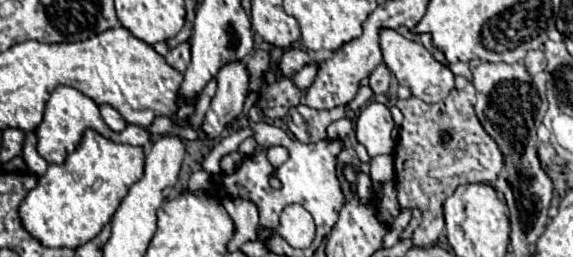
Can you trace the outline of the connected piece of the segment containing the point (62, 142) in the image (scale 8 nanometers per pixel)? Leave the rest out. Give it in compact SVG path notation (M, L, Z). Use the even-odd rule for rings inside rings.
M56 87L46 103L46 111L44 111L44 121L42 125L36 129L36 137L38 137L38 153L48 161L48 163L56 163L62 165L66 161L66 155L72 153L80 141L86 129L94 129L100 135L104 135L106 139L112 139L114 143L128 143L134 147L144 147L150 141L150 135L144 127L138 125L128 125L124 131L116 133L112 131L100 117L98 113L98 105L88 99L86 95L82 95L80 91L72 89L72 87Z

